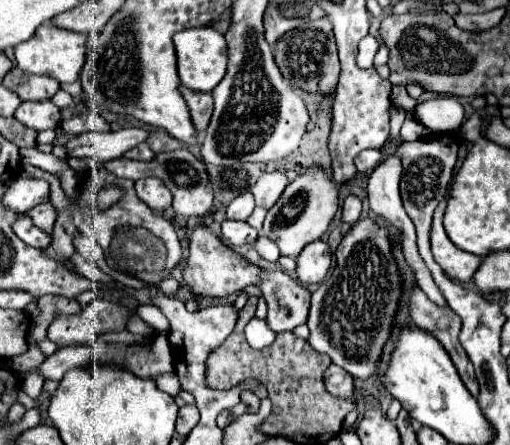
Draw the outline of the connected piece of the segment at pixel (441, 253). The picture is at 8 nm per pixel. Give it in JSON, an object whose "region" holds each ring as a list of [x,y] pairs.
{"region":[[[452,181],[447,185],[447,194],[439,202],[437,210],[435,210],[435,216],[433,216],[433,226],[431,226],[431,252],[433,252],[433,258],[435,262],[443,268],[443,272],[457,280],[457,282],[467,282],[473,278],[475,270],[479,268],[481,264],[481,258],[475,256],[475,254],[469,254],[465,250],[459,250],[451,240],[449,236],[445,234],[445,228],[443,228],[443,214],[445,214],[445,206],[447,206],[447,200],[449,192],[452,186]]]}

